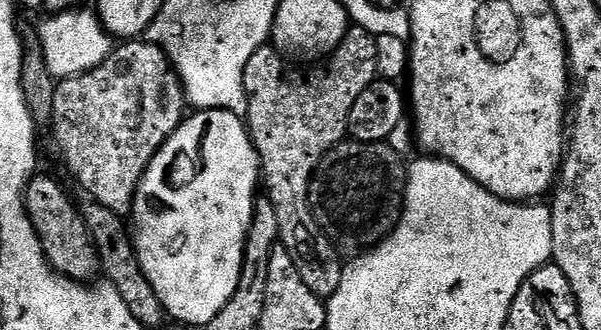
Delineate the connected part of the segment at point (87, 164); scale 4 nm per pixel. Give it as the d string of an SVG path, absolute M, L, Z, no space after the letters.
M127 40L114 47L110 56L106 58L97 68L88 70L84 74L75 75L72 78L64 78L57 85L54 94L54 119L61 120L56 124L55 128L59 132L67 134L65 140L67 143L63 146L63 154L66 157L65 162L70 172L77 178L82 188L89 192L88 194L94 201L99 202L105 207L109 207L111 211L120 216L127 216L132 213L134 207L135 189L139 184L140 179L143 177L145 166L151 162L152 157L167 141L167 137L178 128L179 123L185 117L185 97L184 85L176 73L174 66L170 59L167 58L165 53L159 46L153 50L147 50L151 43L146 40Z

